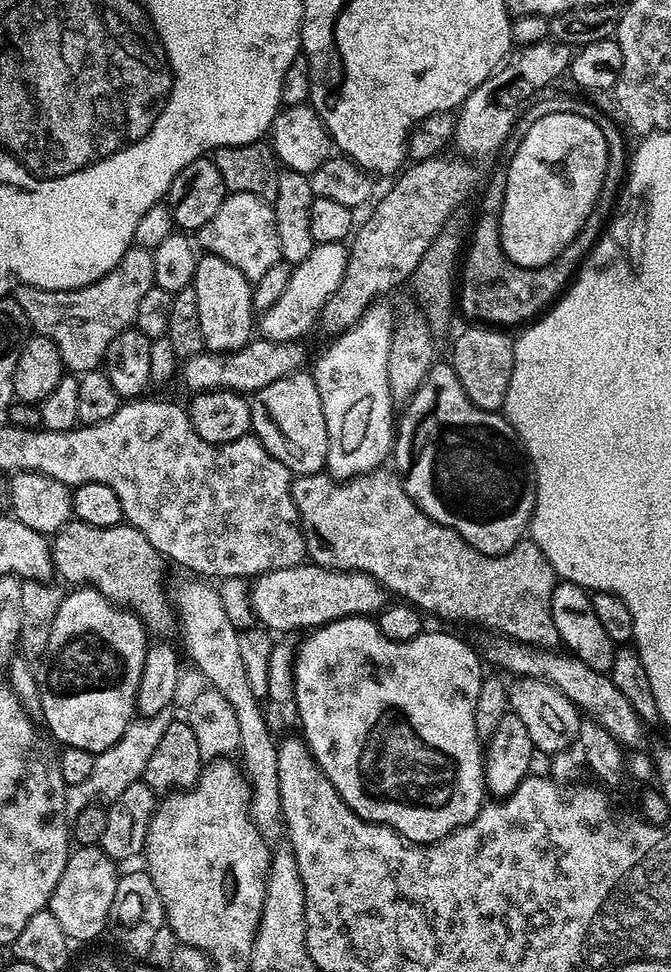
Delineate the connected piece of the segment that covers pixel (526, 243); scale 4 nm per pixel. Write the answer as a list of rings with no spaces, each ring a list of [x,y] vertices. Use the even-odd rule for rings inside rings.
[[[557,110],[538,118],[526,138],[522,138],[522,146],[518,146],[518,154],[508,164],[506,190],[502,193],[504,205],[498,211],[500,237],[504,252],[518,266],[541,268],[546,266],[562,250],[566,250],[569,242],[588,223],[590,210],[594,210],[598,194],[602,190],[602,182],[608,165],[608,147],[606,138],[602,138],[602,130],[590,122],[590,118],[582,118],[576,112]]]

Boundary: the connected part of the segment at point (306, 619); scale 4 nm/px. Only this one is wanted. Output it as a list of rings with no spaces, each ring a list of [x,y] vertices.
[[[311,562],[255,577],[250,584],[250,595],[257,621],[273,633],[280,632],[276,634],[292,634],[288,632],[296,632],[299,628],[311,630],[347,616],[371,617],[390,600],[384,585],[373,576],[367,576],[364,572],[321,568]]]

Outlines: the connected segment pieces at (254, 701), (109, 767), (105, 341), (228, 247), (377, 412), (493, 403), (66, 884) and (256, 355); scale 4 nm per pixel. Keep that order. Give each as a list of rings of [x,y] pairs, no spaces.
[[[188,578],[192,580],[180,580],[176,584],[176,589],[171,589],[170,592],[170,599],[176,609],[176,614],[178,617],[178,632],[179,635],[184,635],[184,648],[183,651],[186,653],[188,651],[188,656],[190,659],[193,660],[194,663],[196,663],[196,668],[198,671],[201,672],[202,675],[205,676],[206,679],[209,680],[207,682],[210,685],[210,688],[214,691],[218,691],[220,694],[223,695],[227,699],[228,702],[230,702],[230,705],[233,706],[234,710],[237,712],[237,718],[238,718],[238,727],[239,727],[239,733],[241,734],[240,738],[240,745],[238,749],[238,756],[239,759],[242,761],[242,771],[245,776],[248,778],[248,782],[250,785],[250,811],[252,814],[252,820],[256,824],[256,827],[261,830],[269,830],[268,828],[280,828],[282,824],[282,817],[280,814],[280,791],[278,790],[278,750],[276,749],[277,745],[277,739],[274,737],[274,733],[268,727],[266,726],[266,718],[264,717],[264,710],[262,707],[262,700],[261,697],[258,697],[254,694],[254,690],[250,686],[250,678],[248,677],[248,671],[246,670],[246,666],[242,662],[242,646],[240,645],[240,638],[241,633],[238,631],[237,628],[234,627],[233,624],[230,622],[230,617],[226,615],[226,609],[222,606],[222,598],[220,597],[219,591],[215,587],[212,588],[207,579],[204,578]]]
[[[164,714],[133,719],[122,734],[122,738],[114,742],[114,746],[110,746],[105,752],[96,753],[94,771],[91,772],[90,778],[85,778],[77,784],[67,785],[64,793],[65,813],[73,817],[91,804],[110,805],[114,802],[114,798],[118,798],[118,794],[122,794],[122,790],[126,790],[126,786],[130,786],[130,782],[141,779],[146,770],[146,762],[149,761],[150,754],[157,749],[169,721],[169,717]]]
[[[133,246],[126,250],[126,254],[120,259],[118,266],[114,266],[114,270],[110,270],[102,278],[98,278],[98,282],[94,282],[90,286],[75,288],[69,292],[47,292],[41,288],[31,288],[21,284],[19,288],[15,289],[14,298],[18,302],[18,306],[22,306],[29,325],[39,335],[50,338],[50,342],[54,342],[54,346],[58,346],[58,354],[62,358],[65,369],[69,373],[79,374],[95,372],[103,365],[104,355],[110,342],[114,338],[118,338],[118,334],[122,334],[127,328],[135,325],[140,300],[146,295],[146,290],[150,290],[152,287],[154,287],[152,253],[147,248]]]
[[[233,192],[225,195],[222,206],[218,206],[218,214],[214,214],[206,226],[195,232],[195,243],[207,255],[221,256],[230,262],[230,266],[238,266],[238,270],[242,270],[249,282],[261,280],[270,266],[281,263],[282,260],[272,207],[269,201],[254,194]]]
[[[377,302],[366,310],[358,323],[341,332],[324,348],[311,374],[316,379],[322,398],[322,414],[326,414],[328,431],[328,463],[326,471],[337,480],[350,480],[377,471],[394,448],[394,401],[390,394],[390,378],[386,370],[388,347],[392,337],[394,312]]]
[[[468,326],[464,333],[452,344],[452,357],[450,363],[454,374],[458,374],[458,382],[462,382],[462,390],[466,390],[466,398],[474,402],[482,410],[500,412],[506,402],[506,394],[510,390],[510,378],[514,370],[514,354],[516,346],[513,337],[508,337],[507,331],[496,326]]]
[[[97,845],[76,846],[69,851],[66,870],[62,870],[62,878],[58,878],[58,886],[54,886],[54,894],[47,906],[47,911],[58,918],[69,941],[96,940],[105,935],[114,890],[118,890],[116,868],[117,861],[110,859]]]
[[[263,338],[249,340],[244,348],[231,354],[217,354],[207,350],[199,356],[192,356],[183,361],[182,380],[189,388],[189,393],[214,392],[217,390],[231,390],[241,394],[255,394],[270,382],[278,382],[278,378],[286,378],[290,374],[301,371],[308,360],[308,352],[305,345],[298,340],[286,342],[274,342]]]

